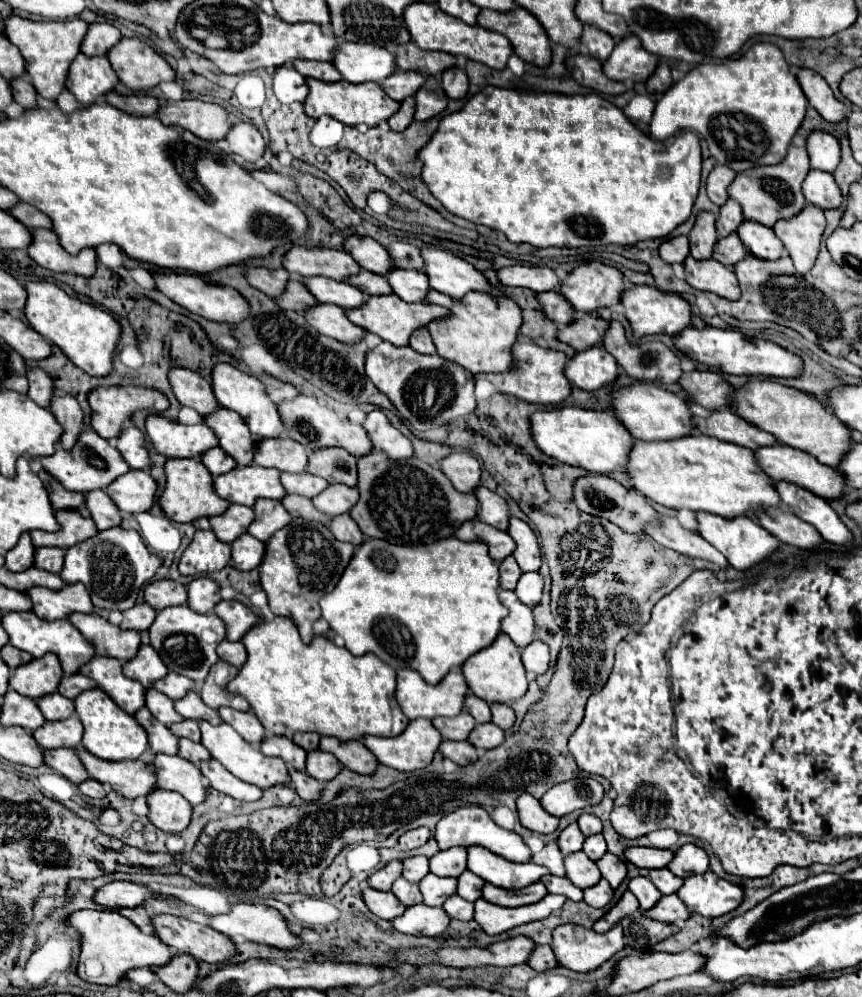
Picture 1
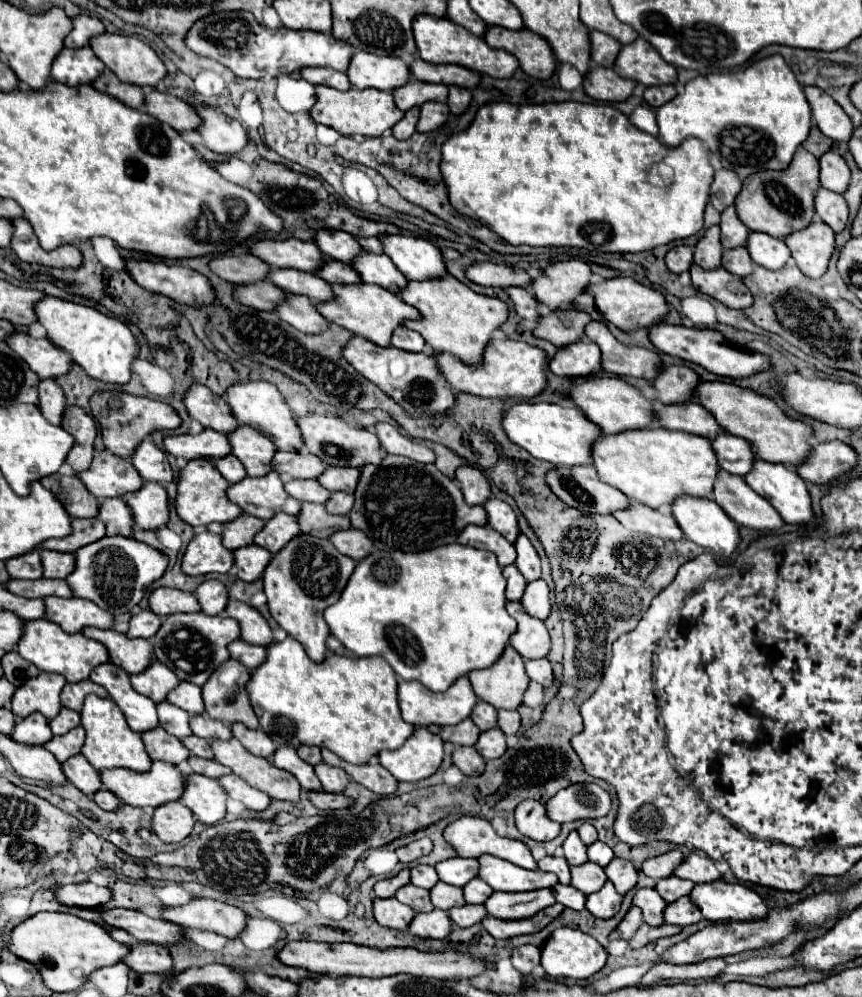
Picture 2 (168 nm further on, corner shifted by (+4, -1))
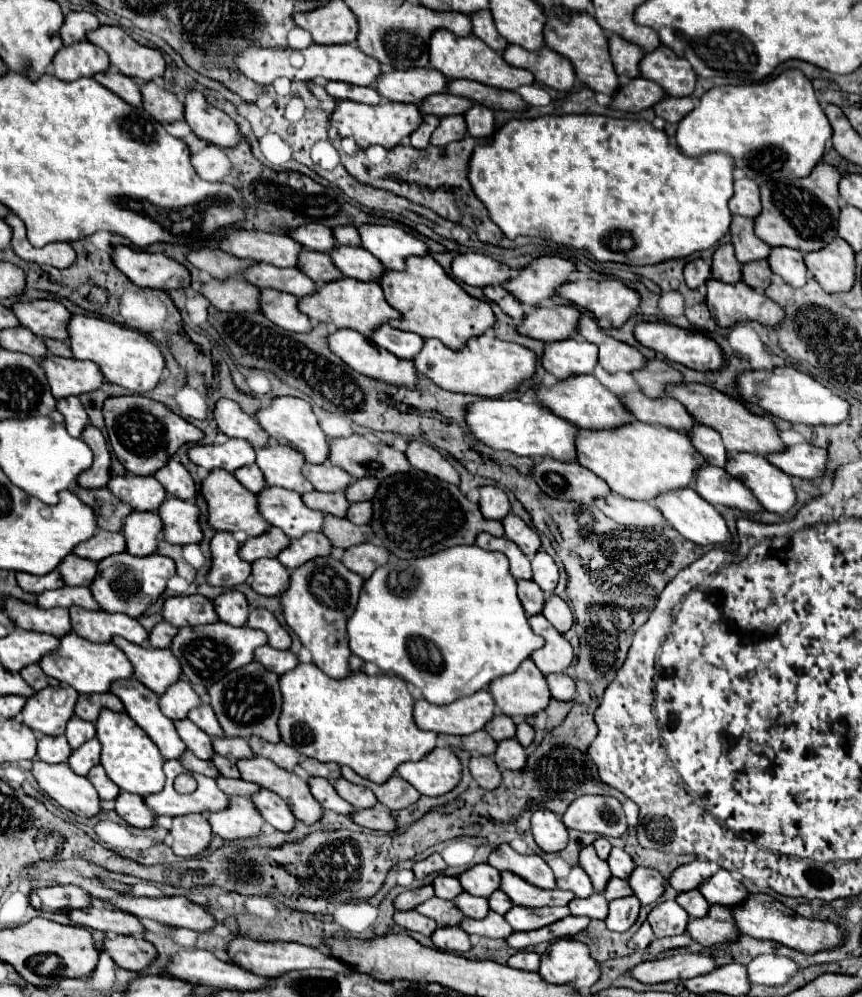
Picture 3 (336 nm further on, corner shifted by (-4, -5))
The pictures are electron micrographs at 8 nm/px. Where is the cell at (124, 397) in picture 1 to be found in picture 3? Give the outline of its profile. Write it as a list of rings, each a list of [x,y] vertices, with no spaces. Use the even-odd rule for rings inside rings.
[[[130,395],[130,397],[110,397],[104,403],[104,421],[108,429],[110,445],[118,457],[118,461],[126,467],[132,475],[154,475],[166,461],[176,455],[176,451],[186,443],[198,443],[204,439],[204,433],[182,419],[180,415],[172,413],[164,403],[148,399],[144,395]]]

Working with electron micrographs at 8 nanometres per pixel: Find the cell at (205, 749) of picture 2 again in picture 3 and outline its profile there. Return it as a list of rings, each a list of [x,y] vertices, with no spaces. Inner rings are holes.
[[[214,755],[214,765],[218,767],[218,771],[224,775],[224,777],[230,777],[230,779],[238,779],[240,773],[238,773],[238,767],[234,761],[226,759],[226,757],[220,757],[220,755]]]

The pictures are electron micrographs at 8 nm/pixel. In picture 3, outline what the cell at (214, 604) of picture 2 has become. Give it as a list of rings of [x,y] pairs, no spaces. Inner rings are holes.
[[[226,591],[216,597],[214,609],[220,621],[226,621],[234,627],[242,627],[248,621],[248,601],[240,591]]]

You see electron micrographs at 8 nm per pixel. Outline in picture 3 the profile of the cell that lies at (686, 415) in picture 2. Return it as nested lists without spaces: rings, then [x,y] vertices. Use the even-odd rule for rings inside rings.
[[[636,391],[624,395],[622,399],[626,399],[626,405],[630,413],[634,413],[634,419],[642,423],[656,423],[676,431],[686,431],[690,429],[690,425],[696,423],[694,419],[690,419],[686,409],[678,401],[672,401],[670,397],[650,399],[644,393]]]

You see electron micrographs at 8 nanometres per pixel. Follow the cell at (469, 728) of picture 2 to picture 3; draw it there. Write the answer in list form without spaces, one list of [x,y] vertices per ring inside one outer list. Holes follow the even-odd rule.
[[[476,731],[472,735],[464,735],[464,737],[446,737],[450,747],[458,747],[458,749],[466,749],[466,751],[474,751],[480,755],[494,755],[498,743],[486,733],[486,731]]]

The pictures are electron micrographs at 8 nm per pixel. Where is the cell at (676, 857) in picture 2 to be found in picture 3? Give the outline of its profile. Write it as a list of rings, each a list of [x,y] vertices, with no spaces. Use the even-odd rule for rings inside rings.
[[[692,861],[688,865],[678,867],[668,881],[678,893],[684,893],[684,891],[698,889],[698,885],[702,885],[702,881],[708,881],[712,873],[714,871],[708,861]]]

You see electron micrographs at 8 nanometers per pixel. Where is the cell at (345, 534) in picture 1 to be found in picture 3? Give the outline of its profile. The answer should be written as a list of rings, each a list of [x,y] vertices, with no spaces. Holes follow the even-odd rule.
[[[362,543],[346,549],[342,555],[342,563],[350,567],[354,573],[358,573],[362,579],[366,579],[370,577],[370,573],[374,573],[374,569],[386,565],[388,557],[390,551],[386,547],[374,543]]]

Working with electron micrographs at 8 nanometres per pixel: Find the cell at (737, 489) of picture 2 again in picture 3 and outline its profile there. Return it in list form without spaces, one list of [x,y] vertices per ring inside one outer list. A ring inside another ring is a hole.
[[[708,463],[702,465],[702,469],[698,469],[694,489],[702,499],[706,499],[718,509],[738,507],[742,511],[764,511],[748,487],[744,487],[724,469],[718,469]]]

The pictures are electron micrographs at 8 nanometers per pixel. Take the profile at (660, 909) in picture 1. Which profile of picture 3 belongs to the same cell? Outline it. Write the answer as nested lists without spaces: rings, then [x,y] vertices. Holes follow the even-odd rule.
[[[712,905],[710,913],[702,919],[690,919],[688,933],[702,947],[720,947],[724,943],[734,943],[740,937],[730,909],[720,905]]]

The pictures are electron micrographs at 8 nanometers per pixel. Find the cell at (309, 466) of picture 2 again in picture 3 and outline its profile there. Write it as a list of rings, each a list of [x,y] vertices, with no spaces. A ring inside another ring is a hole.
[[[308,463],[304,467],[304,475],[316,487],[316,491],[322,491],[322,493],[336,493],[336,491],[344,493],[346,485],[350,485],[350,481],[354,481],[346,471],[336,469],[330,463],[324,463],[324,465]]]

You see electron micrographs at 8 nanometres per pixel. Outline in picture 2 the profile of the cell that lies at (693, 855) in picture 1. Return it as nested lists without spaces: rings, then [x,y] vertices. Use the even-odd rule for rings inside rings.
[[[690,853],[684,857],[682,865],[674,871],[676,877],[680,879],[690,879],[694,883],[706,883],[706,881],[716,881],[722,877],[722,873],[716,869],[714,861],[696,853]]]

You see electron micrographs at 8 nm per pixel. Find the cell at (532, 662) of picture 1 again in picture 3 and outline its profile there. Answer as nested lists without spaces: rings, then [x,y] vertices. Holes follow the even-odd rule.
[[[550,673],[546,675],[550,693],[558,701],[574,701],[576,697],[576,685],[566,673]]]

